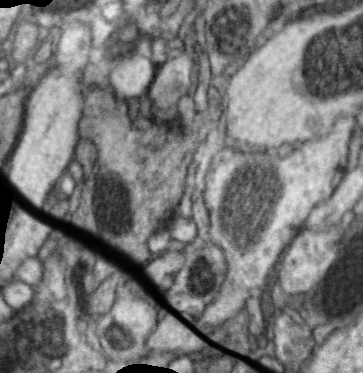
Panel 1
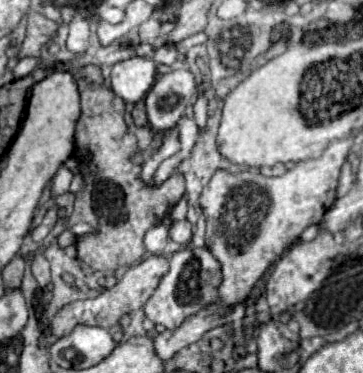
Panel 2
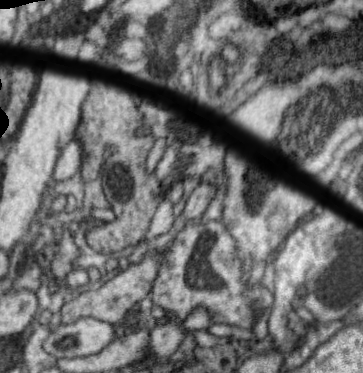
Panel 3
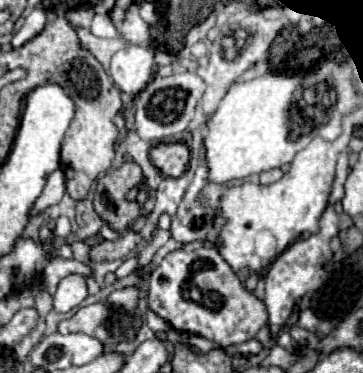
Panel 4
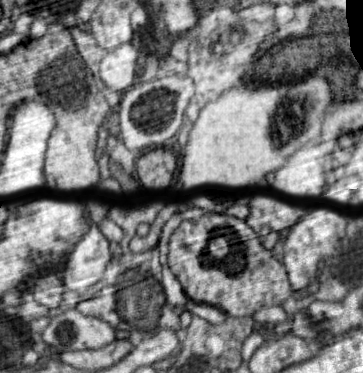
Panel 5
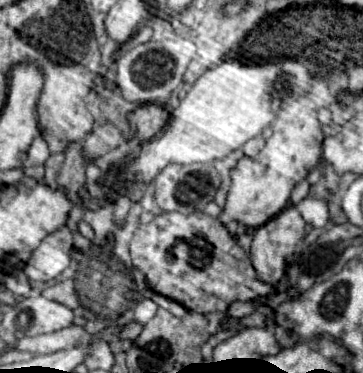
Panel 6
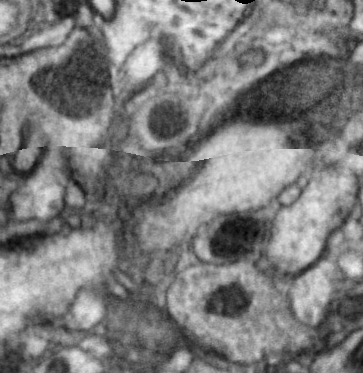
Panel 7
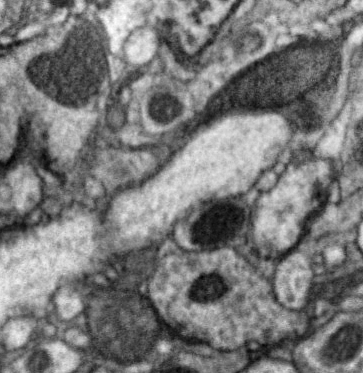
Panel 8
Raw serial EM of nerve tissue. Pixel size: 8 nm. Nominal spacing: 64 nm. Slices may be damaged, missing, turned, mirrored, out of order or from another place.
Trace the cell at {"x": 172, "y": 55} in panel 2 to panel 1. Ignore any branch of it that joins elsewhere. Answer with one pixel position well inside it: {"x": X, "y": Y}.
{"x": 131, "y": 79}

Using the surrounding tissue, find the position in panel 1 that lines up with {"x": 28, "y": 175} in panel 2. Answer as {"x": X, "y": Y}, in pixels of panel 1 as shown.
{"x": 31, "y": 183}

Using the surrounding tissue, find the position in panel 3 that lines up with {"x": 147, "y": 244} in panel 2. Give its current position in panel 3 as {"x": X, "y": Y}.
{"x": 155, "y": 227}

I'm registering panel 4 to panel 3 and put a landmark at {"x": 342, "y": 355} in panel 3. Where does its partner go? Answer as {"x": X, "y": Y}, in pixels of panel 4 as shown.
{"x": 335, "y": 371}

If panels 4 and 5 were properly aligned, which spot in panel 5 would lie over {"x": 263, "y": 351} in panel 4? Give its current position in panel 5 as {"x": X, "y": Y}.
{"x": 281, "y": 321}

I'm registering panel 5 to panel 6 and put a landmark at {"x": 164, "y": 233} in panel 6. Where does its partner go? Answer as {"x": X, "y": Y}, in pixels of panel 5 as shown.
{"x": 199, "y": 234}

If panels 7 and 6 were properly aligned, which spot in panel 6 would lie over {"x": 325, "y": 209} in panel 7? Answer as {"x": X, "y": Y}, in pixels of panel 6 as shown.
{"x": 289, "y": 160}

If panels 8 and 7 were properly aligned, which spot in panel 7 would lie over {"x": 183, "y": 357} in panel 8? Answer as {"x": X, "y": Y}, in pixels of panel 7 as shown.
{"x": 200, "y": 370}

